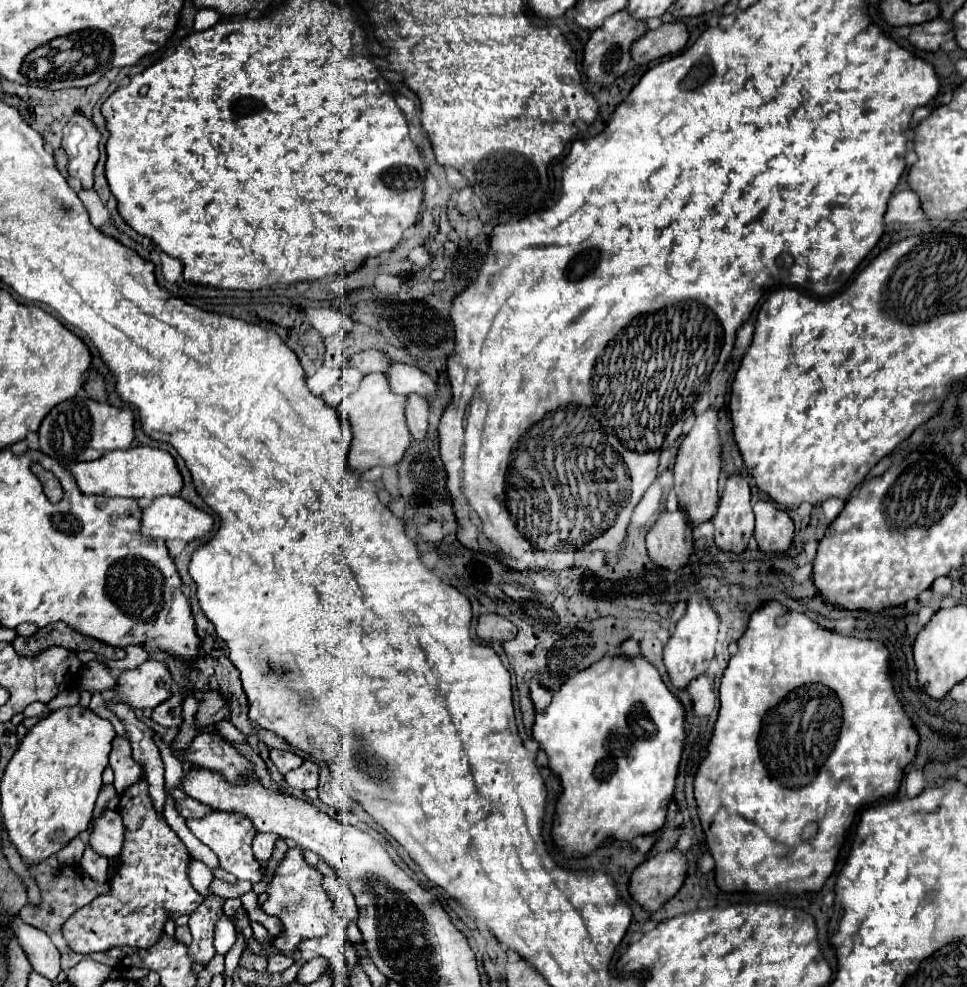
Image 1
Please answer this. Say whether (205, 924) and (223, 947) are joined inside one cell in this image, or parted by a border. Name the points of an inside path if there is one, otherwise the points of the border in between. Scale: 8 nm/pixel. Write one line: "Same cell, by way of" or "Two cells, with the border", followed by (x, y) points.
Two cells, with the border (216, 953), (214, 948), (215, 927), (217, 926), (218, 918), (221, 918), (224, 915)

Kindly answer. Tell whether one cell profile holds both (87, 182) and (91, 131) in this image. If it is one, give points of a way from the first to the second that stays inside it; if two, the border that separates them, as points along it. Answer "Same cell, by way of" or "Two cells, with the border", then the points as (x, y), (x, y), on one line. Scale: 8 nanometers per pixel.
Same cell, by way of (83, 162)

